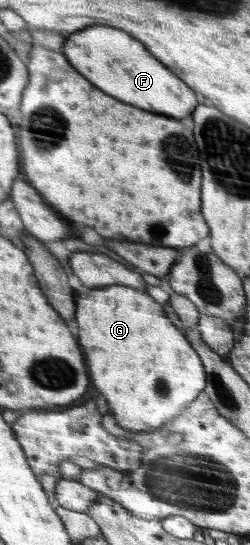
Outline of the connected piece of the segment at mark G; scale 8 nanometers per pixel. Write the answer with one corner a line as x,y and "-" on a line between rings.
124,285
94,288
94,290
86,294
84,298
80,298
80,300
76,302
76,320
78,320
78,326
80,326
82,350
86,350
86,362
90,362
90,378
94,378
94,388
100,392
100,396
106,399
108,403
108,414
114,416
117,422
130,432
150,432
174,420
177,416
180,416
182,411
184,411
190,403
197,401
197,398
202,394
202,390
204,390
204,386
207,385
208,376
204,374
200,356
192,350
193,346
188,344
188,340
184,338
184,334
182,334
178,328
174,328
174,324
164,316
162,306
156,304
156,302
148,296
148,293
144,294
144,292
140,292
137,288

